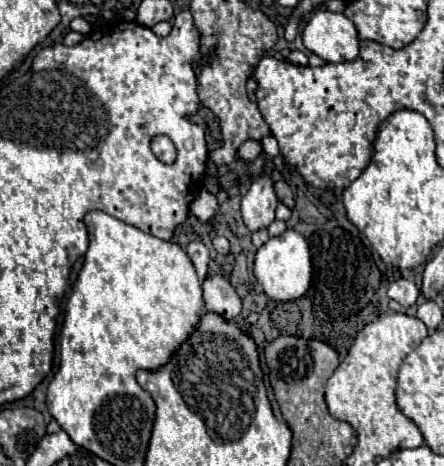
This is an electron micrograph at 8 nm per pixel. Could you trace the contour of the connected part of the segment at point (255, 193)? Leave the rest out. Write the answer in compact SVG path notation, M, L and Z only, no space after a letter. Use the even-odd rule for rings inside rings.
M266 161L266 171L260 175L248 189L248 193L242 197L242 217L250 231L258 231L268 227L274 221L274 211L278 205L278 197L274 193L272 177L268 177L274 171L274 163Z

